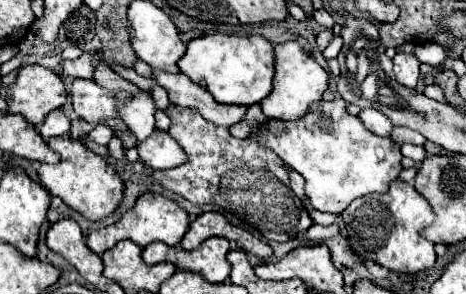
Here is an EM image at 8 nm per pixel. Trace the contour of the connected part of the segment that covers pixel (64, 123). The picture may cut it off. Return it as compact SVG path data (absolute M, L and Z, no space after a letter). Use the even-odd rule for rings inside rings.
M54 109L46 115L44 123L40 125L40 135L44 141L50 137L64 137L70 131L70 119L62 113L62 109Z

